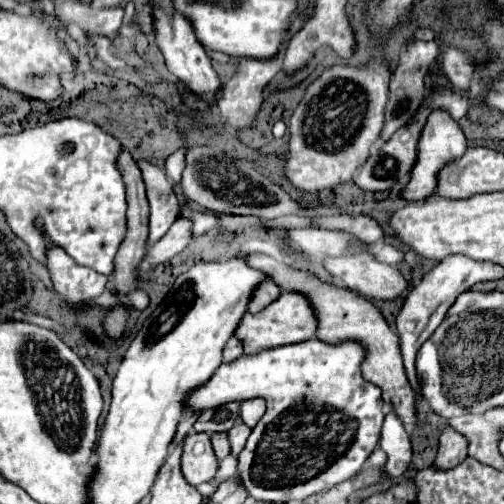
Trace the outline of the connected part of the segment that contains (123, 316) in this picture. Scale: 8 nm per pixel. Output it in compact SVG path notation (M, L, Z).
M117 305L111 309L111 313L105 319L105 329L109 331L111 337L121 337L127 321L127 309L123 305Z

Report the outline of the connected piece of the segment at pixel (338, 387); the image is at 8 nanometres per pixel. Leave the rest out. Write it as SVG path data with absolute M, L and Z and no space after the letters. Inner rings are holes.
M307 339L301 343L275 347L257 355L243 355L233 363L223 363L207 385L191 393L189 411L203 411L229 401L263 397L269 407L269 431L259 431L259 435L247 439L247 455L239 455L237 477L247 493L257 501L301 501L317 495L327 487L355 477L379 443L381 425L385 419L383 399L379 387L365 381L361 375L359 365L363 357L365 349L355 341L331 347L329 343L323 343L319 339Z

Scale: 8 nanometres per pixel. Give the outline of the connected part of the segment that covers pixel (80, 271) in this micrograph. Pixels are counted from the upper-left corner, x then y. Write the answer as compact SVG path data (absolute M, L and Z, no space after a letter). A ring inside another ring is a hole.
M51 247L47 265L55 291L73 307L99 297L105 291L107 277L95 269L77 265L63 249Z

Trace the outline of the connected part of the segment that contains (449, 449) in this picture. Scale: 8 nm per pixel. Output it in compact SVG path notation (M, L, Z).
M445 427L439 439L439 451L433 461L433 469L453 469L467 457L467 441L451 427Z

